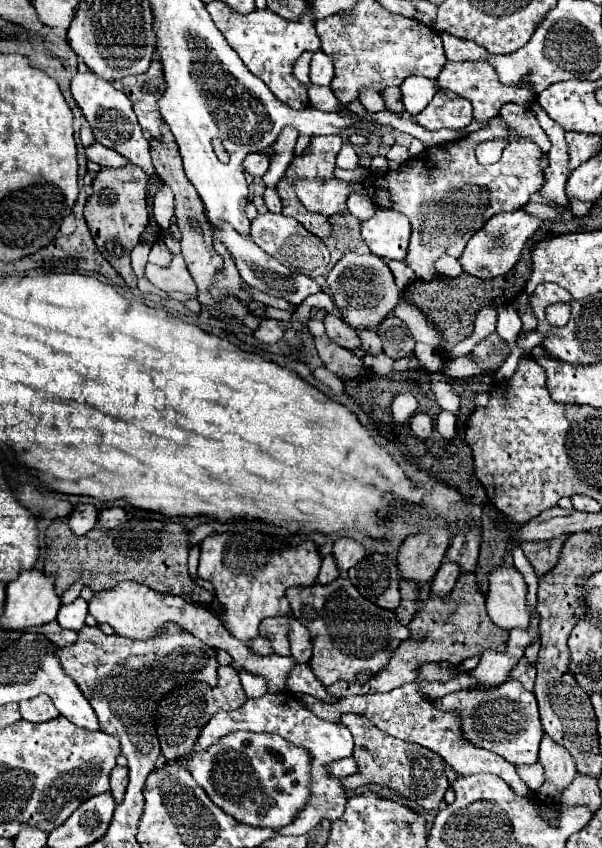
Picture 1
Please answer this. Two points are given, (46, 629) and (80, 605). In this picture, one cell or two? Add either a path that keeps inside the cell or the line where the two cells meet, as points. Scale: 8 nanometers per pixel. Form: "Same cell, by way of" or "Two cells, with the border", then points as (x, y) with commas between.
Two cells, with the border (57, 619), (57, 622), (59, 622), (59, 624), (63, 628), (66, 628), (67, 630), (74, 630), (78, 633)

